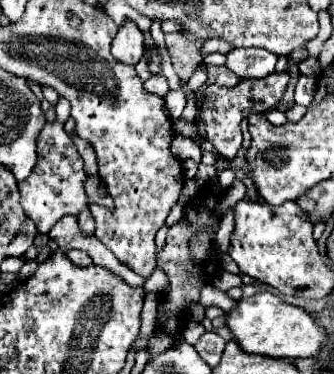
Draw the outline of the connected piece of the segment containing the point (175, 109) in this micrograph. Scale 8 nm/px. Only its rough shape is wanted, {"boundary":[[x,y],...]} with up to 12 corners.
{"boundary":[[185,87],[167,91],[165,115],[171,121],[181,117],[187,105]]}

